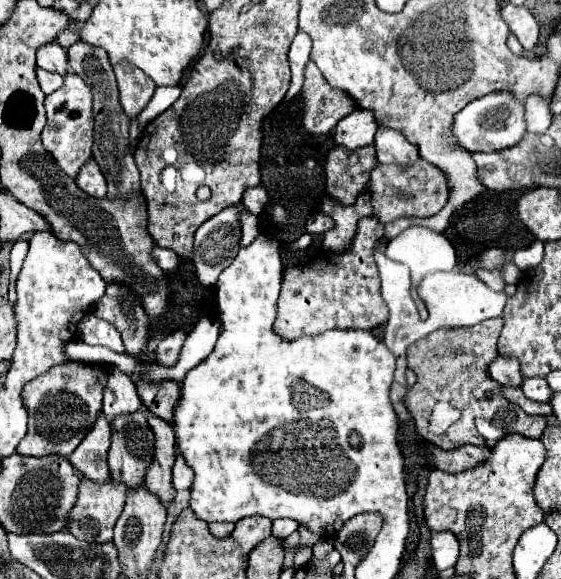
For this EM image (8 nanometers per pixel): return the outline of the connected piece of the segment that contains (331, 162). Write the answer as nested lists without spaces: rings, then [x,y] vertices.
[[[375,145],[361,147],[355,151],[345,151],[343,147],[333,147],[325,159],[325,193],[327,197],[339,201],[341,205],[353,205],[357,195],[367,189],[369,173],[377,167]]]

